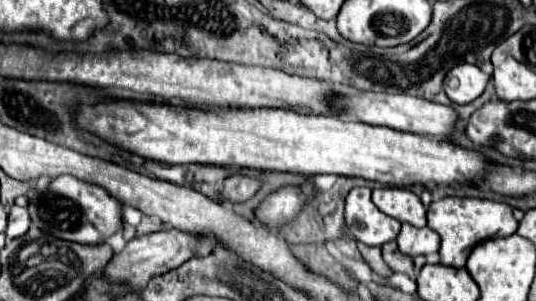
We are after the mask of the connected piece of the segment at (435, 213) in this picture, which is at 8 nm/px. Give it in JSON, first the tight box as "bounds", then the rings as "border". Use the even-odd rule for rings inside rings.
{"bounds":[427,197,519,267],"border":[[[443,197],[429,205],[427,225],[435,229],[441,237],[441,263],[449,267],[465,267],[473,247],[491,237],[509,237],[517,231],[519,223],[513,217],[513,207],[489,199],[461,199],[461,197]]]}

